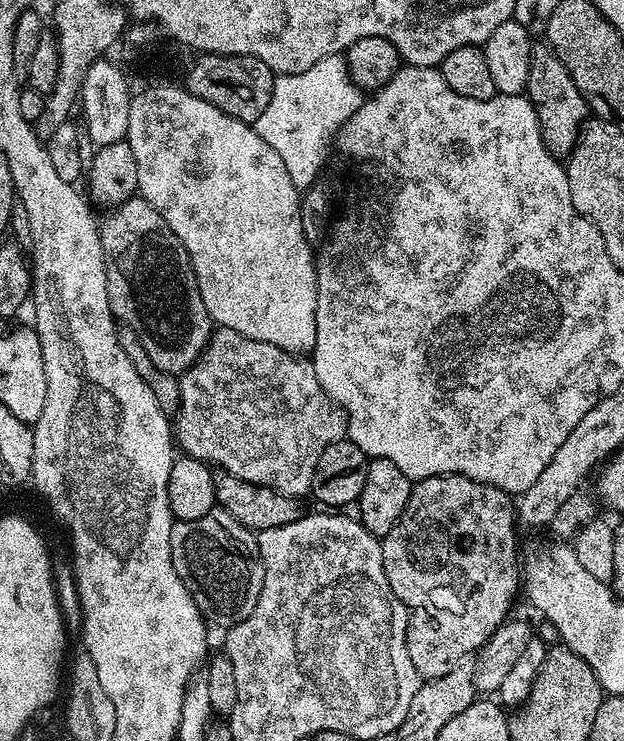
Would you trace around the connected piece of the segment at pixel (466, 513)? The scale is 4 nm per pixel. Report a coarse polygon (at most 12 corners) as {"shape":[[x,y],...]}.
{"shape":[[413,483],[382,537],[421,681],[479,652],[522,588],[513,497]]}

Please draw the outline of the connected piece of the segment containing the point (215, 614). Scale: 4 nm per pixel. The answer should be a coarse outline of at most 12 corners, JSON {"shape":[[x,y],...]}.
{"shape":[[217,506],[176,520],[170,554],[205,621],[258,606],[257,533]]}

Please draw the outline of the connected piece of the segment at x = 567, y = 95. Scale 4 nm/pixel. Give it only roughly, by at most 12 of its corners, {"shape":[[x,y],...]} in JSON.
{"shape":[[533,43],[526,95],[550,154],[568,157],[590,113],[570,70]]}

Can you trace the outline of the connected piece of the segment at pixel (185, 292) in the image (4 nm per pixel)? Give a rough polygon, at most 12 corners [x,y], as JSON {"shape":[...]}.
{"shape":[[139,194],[99,226],[112,315],[183,374],[214,331],[190,254]]}

